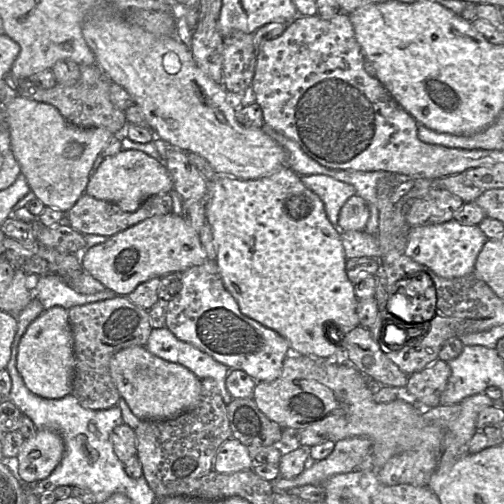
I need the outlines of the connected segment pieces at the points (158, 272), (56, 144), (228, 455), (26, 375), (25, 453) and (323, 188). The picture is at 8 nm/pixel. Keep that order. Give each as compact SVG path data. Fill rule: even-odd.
M174 212L147 218L109 237L106 242L83 251L81 255L84 270L120 296L128 296L139 284L153 277L184 272L206 260L199 232Z
M17 95L3 108L4 123L10 135L11 150L26 177L31 191L48 207L68 212L85 193L90 180L90 170L97 156L105 149L115 134L105 128L80 128L64 119L52 105L36 102Z
M231 437L218 449L214 458L213 471L220 474L232 474L252 470L254 466L248 449L237 439Z
M61 306L47 309L28 326L19 344L17 370L26 387L37 396L60 399L72 394L75 355L67 309Z
M37 430L36 434L24 440L17 456L18 475L24 486L33 486L31 482L38 482L47 478L61 462L65 452L62 436L51 430Z
M326 175L301 176L301 181L321 199L330 223L340 231L338 226L340 210L350 197L356 195L355 188Z

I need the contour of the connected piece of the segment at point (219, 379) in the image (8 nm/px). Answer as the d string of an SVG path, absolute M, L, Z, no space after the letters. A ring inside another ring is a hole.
M167 326L153 328L145 348L163 360L186 367L201 380L212 378L217 383L224 403L231 403L233 398L226 387L230 369L197 347L179 340Z

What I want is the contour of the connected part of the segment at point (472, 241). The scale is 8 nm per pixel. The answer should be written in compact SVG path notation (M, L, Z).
M451 219L441 224L410 228L404 254L440 277L457 278L474 271L476 259L486 240L478 225L462 225Z

